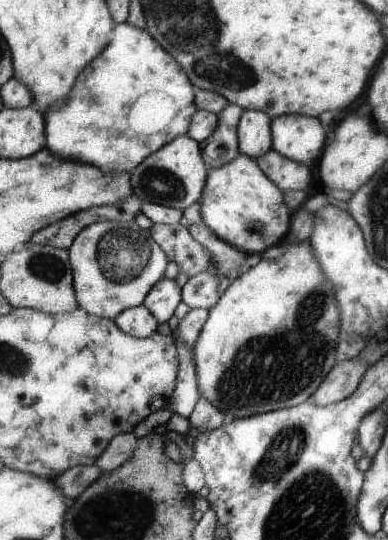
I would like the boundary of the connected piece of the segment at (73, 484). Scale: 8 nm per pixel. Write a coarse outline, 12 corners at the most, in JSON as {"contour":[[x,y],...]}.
{"contour":[[99,466],[65,470],[54,481],[72,503],[101,475]]}

